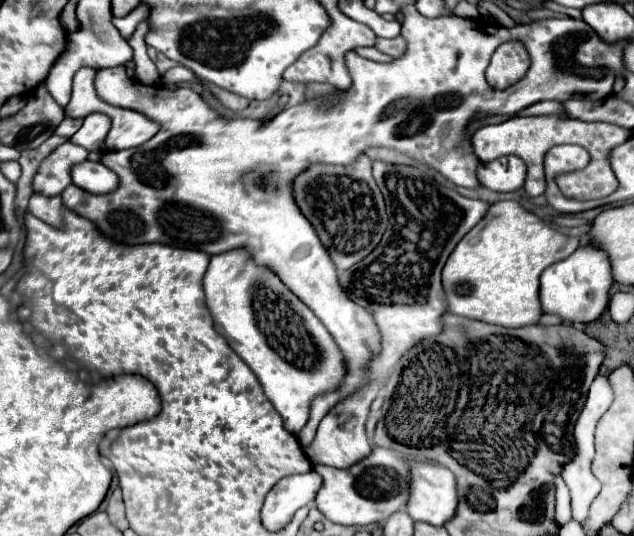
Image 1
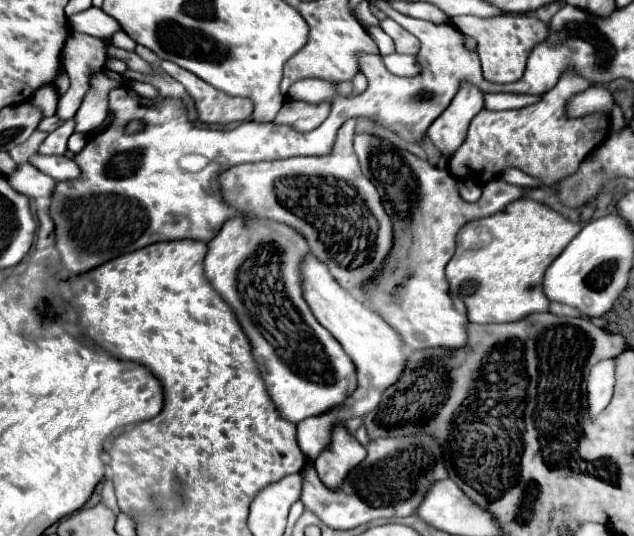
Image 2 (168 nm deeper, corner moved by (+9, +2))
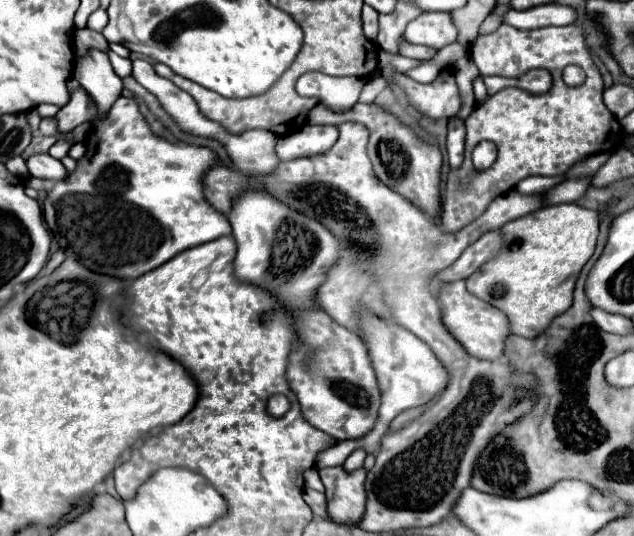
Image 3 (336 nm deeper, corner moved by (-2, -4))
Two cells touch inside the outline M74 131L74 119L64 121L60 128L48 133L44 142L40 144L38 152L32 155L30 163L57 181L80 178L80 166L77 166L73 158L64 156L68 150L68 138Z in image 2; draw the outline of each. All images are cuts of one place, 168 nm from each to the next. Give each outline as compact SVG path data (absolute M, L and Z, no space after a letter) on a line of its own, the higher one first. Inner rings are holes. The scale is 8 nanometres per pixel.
M74 119L64 121L56 130L49 132L48 136L39 146L38 154L41 156L60 156L68 150L68 138L75 131Z
M36 153L29 161L38 170L57 181L77 180L81 175L81 169L80 166L77 166L77 162L64 155L41 156Z

